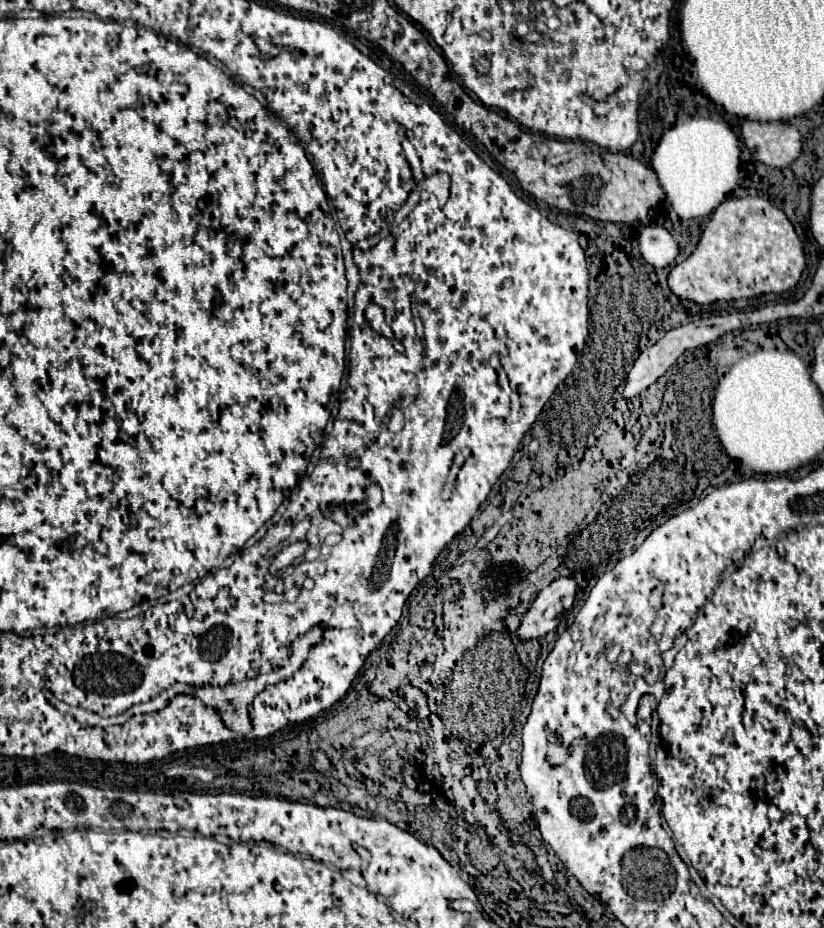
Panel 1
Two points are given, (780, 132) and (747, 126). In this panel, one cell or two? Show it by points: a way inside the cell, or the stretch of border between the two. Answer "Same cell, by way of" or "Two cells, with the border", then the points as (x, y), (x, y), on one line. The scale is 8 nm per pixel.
Same cell, by way of (764, 130)

